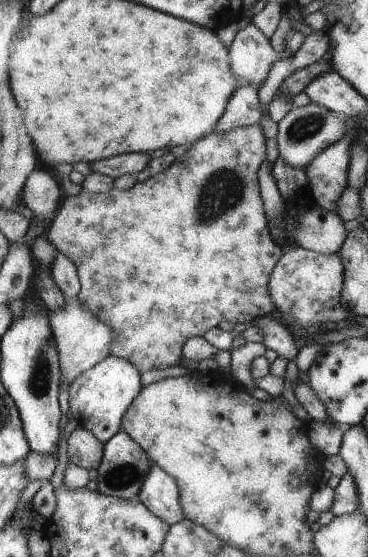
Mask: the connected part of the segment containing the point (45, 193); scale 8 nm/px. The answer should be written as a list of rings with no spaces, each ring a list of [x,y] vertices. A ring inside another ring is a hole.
[[[33,168],[23,182],[21,204],[34,213],[31,222],[40,222],[41,218],[51,221],[51,217],[57,213],[59,199],[63,196],[58,181],[47,171]]]

